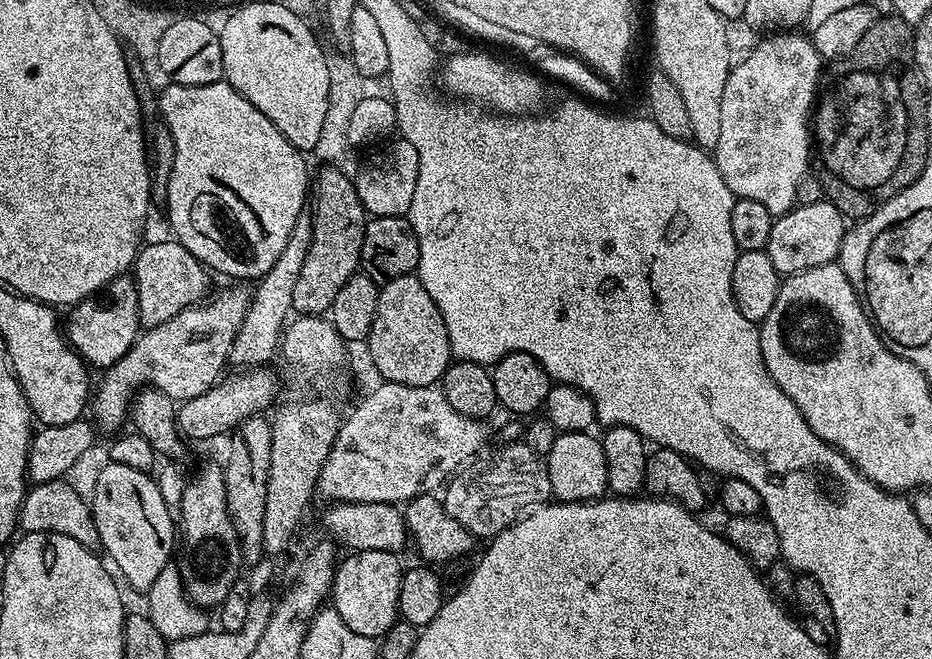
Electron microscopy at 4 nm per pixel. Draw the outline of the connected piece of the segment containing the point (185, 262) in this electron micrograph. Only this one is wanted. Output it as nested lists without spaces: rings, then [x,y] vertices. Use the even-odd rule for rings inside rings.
[[[167,239],[156,240],[153,244],[145,243],[136,253],[134,275],[138,286],[138,310],[141,325],[145,329],[157,328],[162,326],[162,322],[170,322],[174,314],[187,308],[195,308],[209,295],[209,273],[204,265],[179,240]]]

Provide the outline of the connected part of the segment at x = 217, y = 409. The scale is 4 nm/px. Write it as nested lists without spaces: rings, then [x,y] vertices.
[[[261,366],[232,374],[236,376],[225,375],[213,388],[206,390],[206,394],[198,394],[198,398],[185,400],[177,407],[176,427],[189,441],[208,440],[211,436],[220,436],[224,431],[227,433],[239,428],[246,418],[263,413],[268,410],[264,408],[277,403],[276,376],[270,369]]]

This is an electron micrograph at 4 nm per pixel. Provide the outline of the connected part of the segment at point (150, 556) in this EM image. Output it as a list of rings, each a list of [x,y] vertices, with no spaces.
[[[109,462],[98,474],[90,507],[98,530],[99,547],[104,548],[103,555],[116,563],[115,571],[128,579],[132,586],[149,589],[158,574],[170,564],[172,547],[178,544],[173,513],[162,500],[153,477],[130,466]]]

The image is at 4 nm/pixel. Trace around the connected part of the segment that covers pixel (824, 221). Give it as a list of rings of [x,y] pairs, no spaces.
[[[827,199],[813,204],[797,204],[784,216],[773,219],[766,251],[770,262],[774,262],[774,270],[781,277],[787,278],[823,264],[833,263],[839,257],[845,231],[845,216]]]

